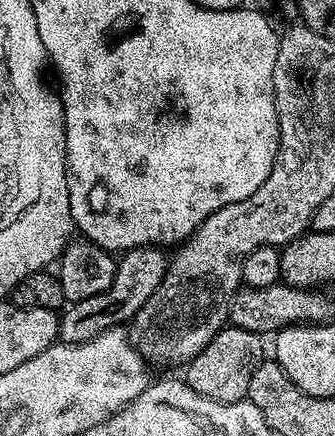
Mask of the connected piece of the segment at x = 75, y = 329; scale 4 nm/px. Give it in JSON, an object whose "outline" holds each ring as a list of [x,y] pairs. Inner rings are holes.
{"outline":[[[146,246],[144,248],[130,248],[128,252],[124,253],[117,260],[117,273],[111,282],[111,286],[107,286],[107,290],[103,290],[103,294],[95,294],[95,298],[83,298],[82,300],[70,303],[60,313],[60,343],[82,344],[91,338],[95,338],[101,332],[107,331],[108,328],[116,328],[124,325],[126,322],[132,321],[134,314],[143,306],[143,302],[147,302],[147,298],[151,298],[151,294],[155,294],[159,282],[163,282],[165,272],[169,269],[170,257],[168,255],[164,256],[161,252],[164,251],[160,247]]]}

